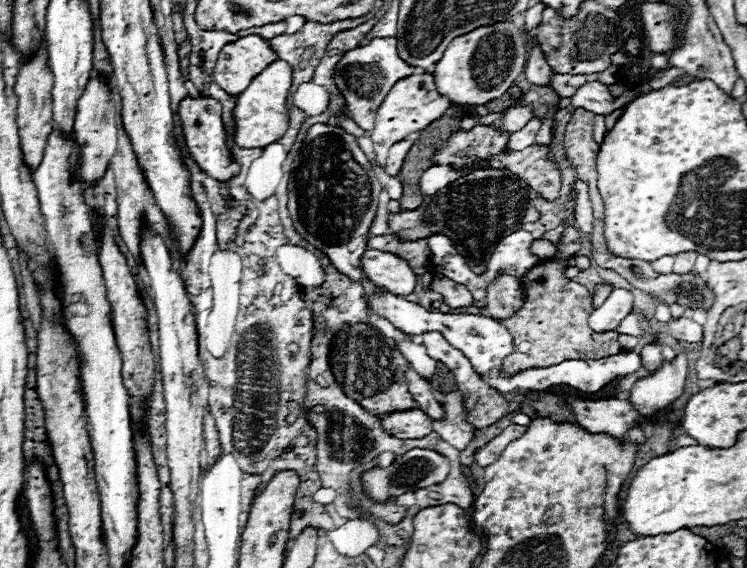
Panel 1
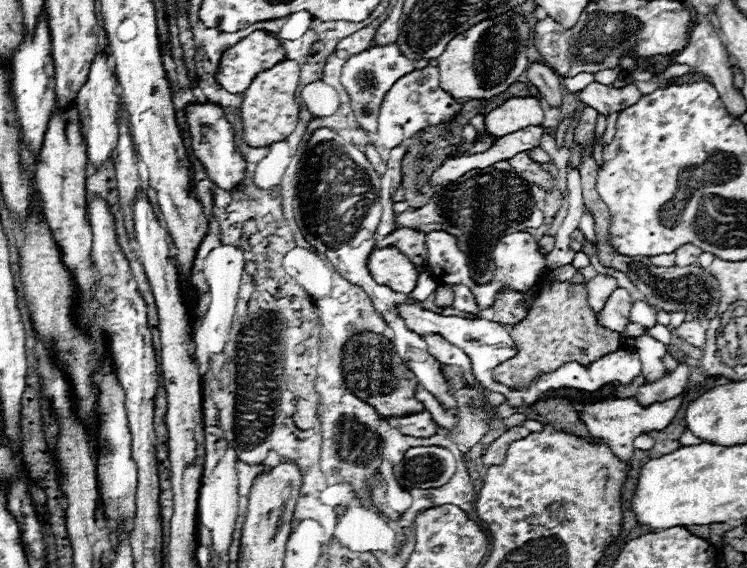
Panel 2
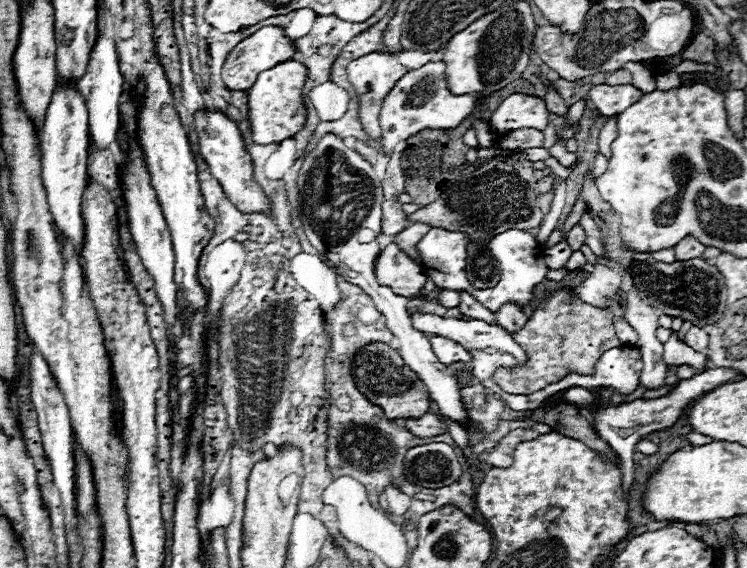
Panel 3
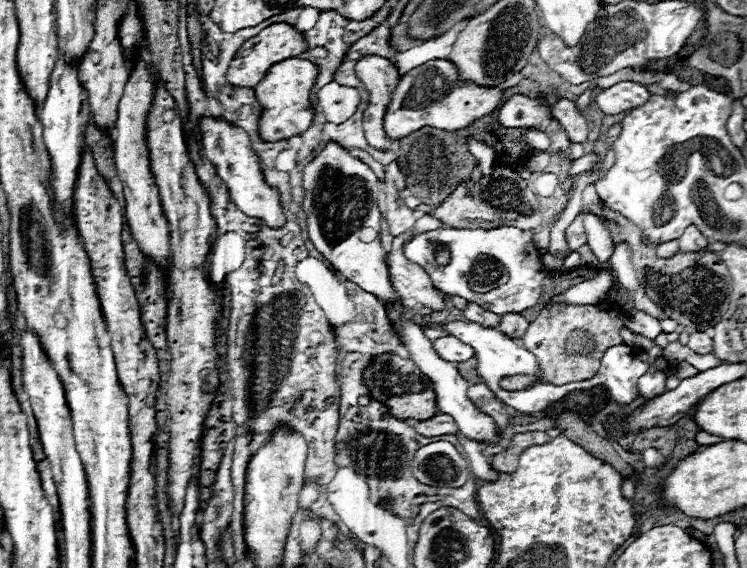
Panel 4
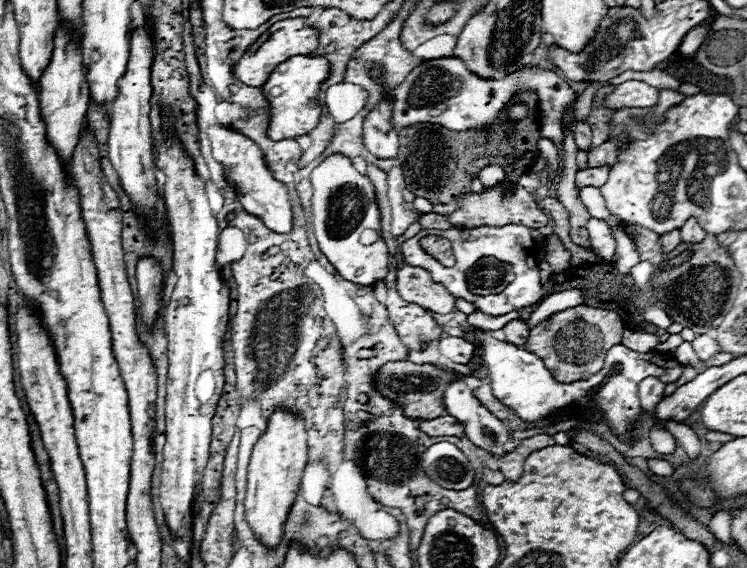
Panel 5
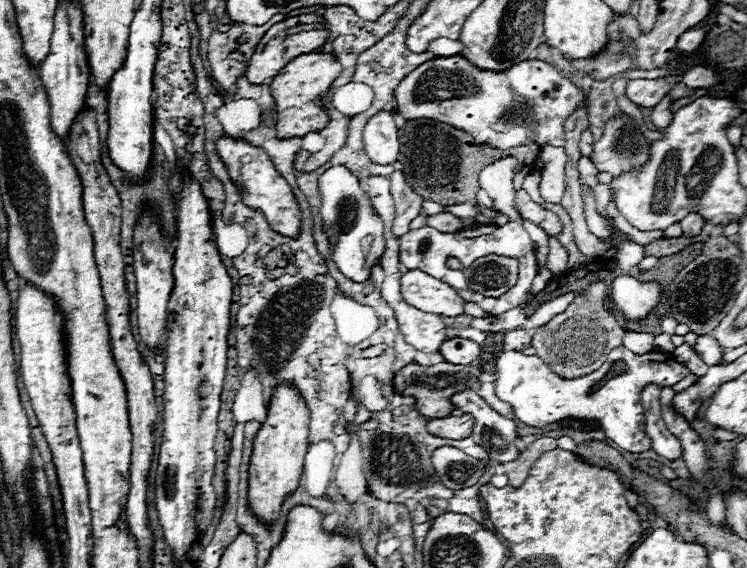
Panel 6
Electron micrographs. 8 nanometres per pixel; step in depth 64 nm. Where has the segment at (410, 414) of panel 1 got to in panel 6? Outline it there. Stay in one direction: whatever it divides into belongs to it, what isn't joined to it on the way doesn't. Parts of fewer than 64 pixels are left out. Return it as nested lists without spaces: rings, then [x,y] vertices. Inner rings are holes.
[[[470,414],[434,418],[434,420],[428,422],[428,430],[434,436],[452,438],[452,440],[464,440],[464,438],[470,438],[470,432],[474,430],[474,418]]]

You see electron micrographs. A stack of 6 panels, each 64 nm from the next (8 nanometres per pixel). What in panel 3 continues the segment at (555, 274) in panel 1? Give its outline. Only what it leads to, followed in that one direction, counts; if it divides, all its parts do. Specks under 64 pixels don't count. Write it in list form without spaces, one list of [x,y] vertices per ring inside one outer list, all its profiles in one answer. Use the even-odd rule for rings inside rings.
[[[562,290],[542,300],[534,310],[534,316],[526,322],[526,326],[512,336],[514,340],[518,340],[518,344],[522,344],[530,360],[522,368],[514,368],[514,370],[500,368],[494,374],[494,382],[504,392],[510,392],[510,394],[536,392],[546,384],[562,380],[562,376],[570,372],[588,376],[590,372],[594,372],[598,358],[606,350],[622,346],[614,330],[612,312],[608,308],[594,308],[570,296],[564,296],[564,302],[562,302]]]

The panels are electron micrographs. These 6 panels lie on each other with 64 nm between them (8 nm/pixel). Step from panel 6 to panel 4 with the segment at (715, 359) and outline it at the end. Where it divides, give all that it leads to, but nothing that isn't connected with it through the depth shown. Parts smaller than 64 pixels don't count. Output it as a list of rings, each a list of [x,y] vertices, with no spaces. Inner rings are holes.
[[[692,332],[688,346],[696,354],[710,354],[712,352],[712,338],[704,332]]]

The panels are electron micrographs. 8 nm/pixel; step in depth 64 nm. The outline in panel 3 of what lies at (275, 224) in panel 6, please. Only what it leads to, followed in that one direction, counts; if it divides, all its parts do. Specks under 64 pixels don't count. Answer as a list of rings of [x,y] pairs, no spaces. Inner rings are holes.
[[[196,112],[194,114],[194,128],[198,134],[198,146],[200,146],[200,154],[206,160],[206,164],[210,166],[212,176],[222,184],[226,196],[232,200],[232,204],[240,210],[240,212],[268,212],[270,204],[268,198],[264,194],[264,190],[258,186],[258,182],[254,180],[254,166],[252,166],[252,158],[246,152],[242,134],[238,130],[238,126],[228,120],[222,112]]]

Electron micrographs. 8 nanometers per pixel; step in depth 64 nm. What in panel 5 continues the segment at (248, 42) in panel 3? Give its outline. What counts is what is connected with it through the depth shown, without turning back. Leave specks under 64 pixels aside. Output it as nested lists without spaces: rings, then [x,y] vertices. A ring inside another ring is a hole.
[[[288,18],[288,20],[282,20],[282,22],[276,22],[272,24],[272,28],[268,28],[248,50],[246,54],[242,56],[242,60],[238,62],[236,66],[236,76],[248,84],[248,86],[262,86],[270,72],[286,62],[288,58],[292,56],[298,56],[298,54],[310,54],[314,48],[318,46],[318,34],[314,32],[314,28],[306,28],[304,26],[304,18]]]

